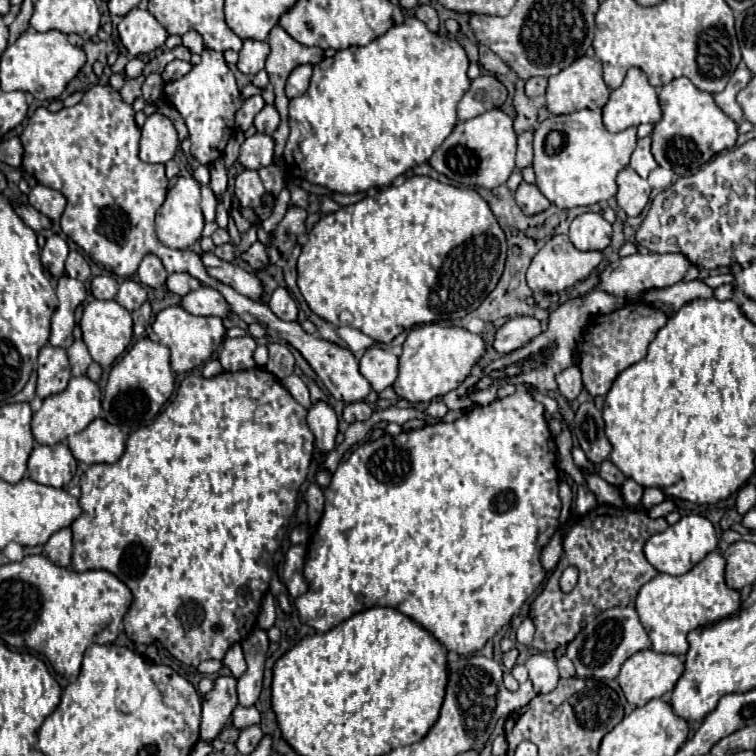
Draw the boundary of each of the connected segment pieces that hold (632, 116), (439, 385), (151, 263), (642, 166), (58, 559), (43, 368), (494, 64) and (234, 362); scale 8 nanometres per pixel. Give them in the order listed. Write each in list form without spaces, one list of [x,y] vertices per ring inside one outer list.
[[[632,68],[620,88],[610,92],[608,104],[602,108],[604,126],[608,132],[622,132],[630,126],[656,124],[662,120],[656,88],[650,86],[640,68]]]
[[[424,324],[410,330],[402,348],[400,374],[394,382],[394,390],[408,402],[428,402],[452,392],[470,376],[472,366],[486,354],[486,342],[480,334],[440,324]]]
[[[146,254],[138,266],[138,278],[144,286],[150,288],[160,288],[166,282],[166,268],[162,266],[162,262],[158,260],[158,256],[154,254]]]
[[[648,136],[646,138],[640,138],[638,140],[638,146],[636,146],[634,154],[632,154],[632,160],[630,160],[630,168],[636,170],[642,178],[648,178],[650,170],[654,170],[656,166],[658,164],[656,164],[652,152],[650,152],[650,138]]]
[[[62,528],[56,534],[50,536],[50,540],[44,544],[46,556],[58,564],[58,566],[70,566],[72,562],[72,530]]]
[[[46,344],[38,356],[36,396],[40,396],[44,400],[46,396],[54,396],[58,392],[64,392],[70,378],[72,378],[72,370],[70,370],[66,350]]]
[[[480,46],[480,62],[482,62],[484,70],[494,72],[494,74],[510,72],[510,66],[500,56],[494,56],[494,52],[490,52],[490,48],[486,48],[486,46]]]
[[[244,336],[244,338],[228,338],[222,344],[222,352],[220,352],[220,364],[224,370],[236,372],[236,370],[248,370],[254,368],[256,362],[252,358],[256,350],[256,342],[252,336]]]

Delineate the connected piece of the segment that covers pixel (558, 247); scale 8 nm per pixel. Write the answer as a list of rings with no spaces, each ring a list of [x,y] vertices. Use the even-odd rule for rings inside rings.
[[[554,236],[552,240],[546,242],[546,246],[532,258],[532,264],[526,272],[526,280],[528,286],[532,288],[534,296],[546,296],[546,294],[554,294],[554,292],[562,292],[570,286],[574,286],[576,282],[588,278],[588,274],[592,270],[598,268],[598,264],[604,260],[604,254],[598,250],[588,250],[582,252],[578,248],[574,248],[574,244],[568,240],[568,236]]]

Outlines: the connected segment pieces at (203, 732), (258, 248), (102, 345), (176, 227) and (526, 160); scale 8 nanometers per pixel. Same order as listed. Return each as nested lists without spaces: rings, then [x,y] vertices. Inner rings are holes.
[[[220,676],[214,680],[214,690],[202,696],[202,724],[200,724],[200,740],[212,742],[232,710],[236,708],[236,678]]]
[[[254,242],[254,244],[242,254],[242,258],[244,258],[256,272],[258,272],[258,270],[264,270],[264,268],[270,264],[266,246],[260,244],[260,242]]]
[[[90,300],[84,304],[84,312],[80,318],[80,328],[84,334],[84,342],[90,350],[90,356],[100,366],[110,366],[132,342],[132,316],[122,308],[116,300]]]
[[[178,178],[178,182],[168,190],[164,204],[156,212],[156,234],[162,244],[174,250],[186,250],[194,246],[196,240],[200,240],[204,230],[204,216],[200,210],[200,184],[190,178]]]
[[[524,132],[518,136],[518,154],[516,154],[516,166],[518,170],[524,170],[532,166],[534,150],[532,150],[532,132]]]

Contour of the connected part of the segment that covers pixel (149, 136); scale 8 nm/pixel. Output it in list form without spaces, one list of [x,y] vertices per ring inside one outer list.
[[[150,114],[142,126],[140,138],[140,160],[152,164],[166,164],[174,158],[176,148],[180,146],[174,124],[162,114]]]

